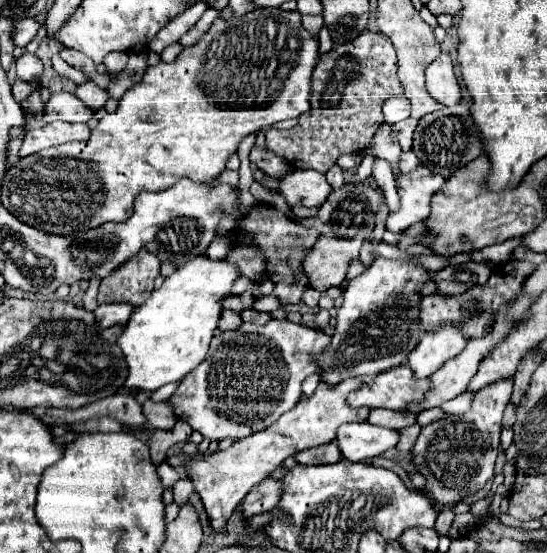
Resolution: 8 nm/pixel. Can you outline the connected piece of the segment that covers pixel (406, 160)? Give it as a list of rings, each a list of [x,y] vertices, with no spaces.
[[[401,152],[399,156],[399,170],[401,172],[411,172],[415,170],[415,166],[419,166],[419,158],[411,152]]]

